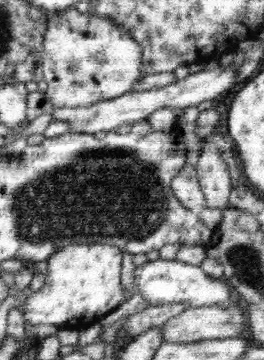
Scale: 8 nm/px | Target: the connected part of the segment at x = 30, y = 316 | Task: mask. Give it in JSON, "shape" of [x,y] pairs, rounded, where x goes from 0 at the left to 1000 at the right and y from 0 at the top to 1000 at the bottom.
{"shape":[[[383,675],[375,681],[254,681],[254,686],[239,686],[239,692],[223,692],[208,708],[193,708],[186,722],[178,722],[178,758],[167,781],[167,794],[136,811],[110,817],[110,825],[72,861],[87,872],[87,886],[95,889],[95,903],[102,914],[133,914],[148,908],[155,900],[223,906],[239,911],[254,911],[258,917],[288,914],[307,917],[326,908],[345,908],[360,897],[379,897],[417,867],[428,867],[451,847],[466,844],[466,828],[481,817],[511,819],[523,814],[519,806],[508,806],[504,814],[485,814],[485,808],[470,808],[466,794],[458,794],[458,722],[466,717],[466,697],[447,692],[436,681],[402,681],[398,675]]]}

